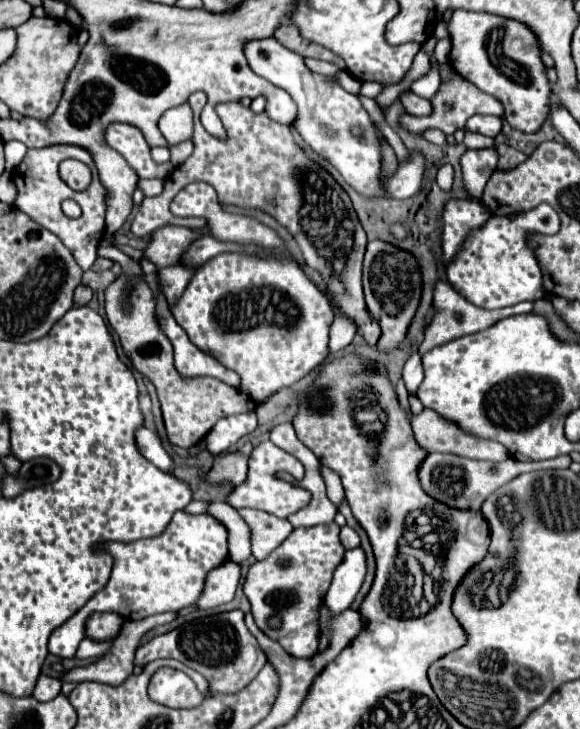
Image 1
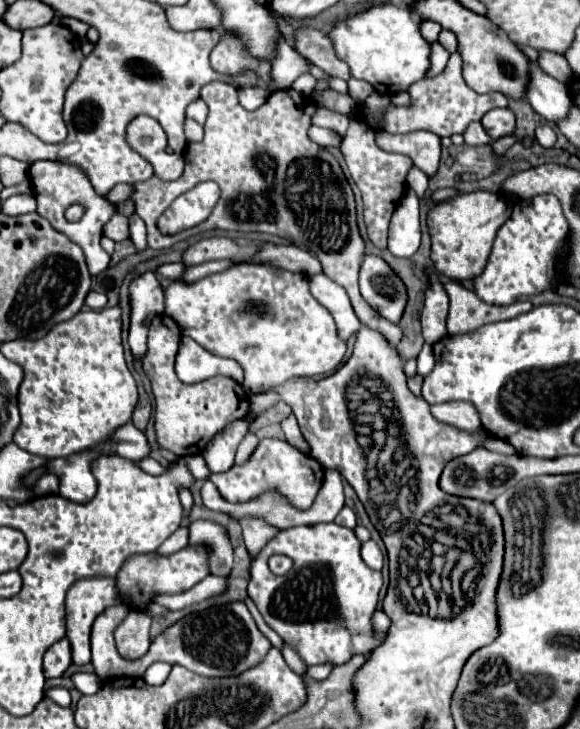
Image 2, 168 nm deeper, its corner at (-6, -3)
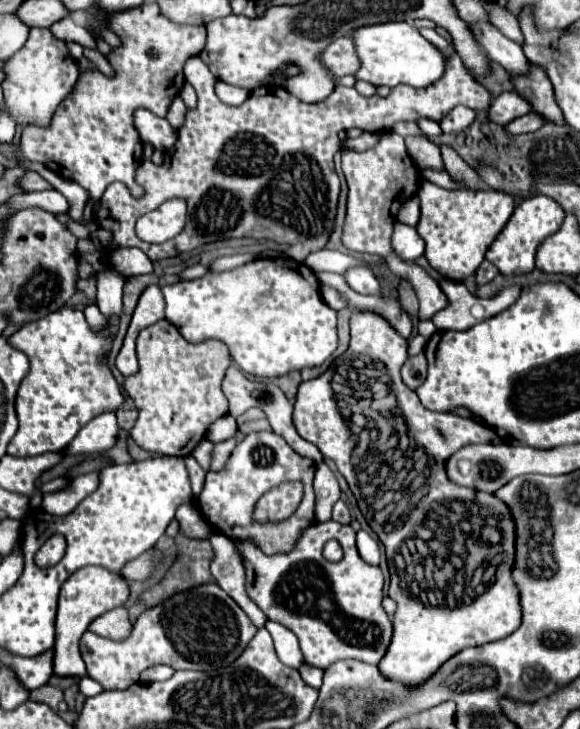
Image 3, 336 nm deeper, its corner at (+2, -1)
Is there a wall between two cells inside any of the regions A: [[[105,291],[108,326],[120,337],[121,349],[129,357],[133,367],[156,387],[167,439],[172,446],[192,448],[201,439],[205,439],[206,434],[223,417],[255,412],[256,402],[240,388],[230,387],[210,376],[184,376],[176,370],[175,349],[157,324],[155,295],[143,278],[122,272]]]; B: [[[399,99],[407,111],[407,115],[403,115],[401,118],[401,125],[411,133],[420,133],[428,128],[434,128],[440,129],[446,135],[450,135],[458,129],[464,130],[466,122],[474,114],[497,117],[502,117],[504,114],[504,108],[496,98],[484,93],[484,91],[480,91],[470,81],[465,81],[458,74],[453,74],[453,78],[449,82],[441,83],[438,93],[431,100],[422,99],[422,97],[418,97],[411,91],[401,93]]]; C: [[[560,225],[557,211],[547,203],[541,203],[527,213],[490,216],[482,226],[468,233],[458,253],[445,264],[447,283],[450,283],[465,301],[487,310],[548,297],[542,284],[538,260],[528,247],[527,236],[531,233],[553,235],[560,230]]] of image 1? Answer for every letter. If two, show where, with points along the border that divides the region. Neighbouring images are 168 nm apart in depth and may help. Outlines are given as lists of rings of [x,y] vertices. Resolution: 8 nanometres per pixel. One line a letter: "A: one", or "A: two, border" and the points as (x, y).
A: one
B: two, border (431, 100), (432, 110), (428, 115), (407, 114)
C: one

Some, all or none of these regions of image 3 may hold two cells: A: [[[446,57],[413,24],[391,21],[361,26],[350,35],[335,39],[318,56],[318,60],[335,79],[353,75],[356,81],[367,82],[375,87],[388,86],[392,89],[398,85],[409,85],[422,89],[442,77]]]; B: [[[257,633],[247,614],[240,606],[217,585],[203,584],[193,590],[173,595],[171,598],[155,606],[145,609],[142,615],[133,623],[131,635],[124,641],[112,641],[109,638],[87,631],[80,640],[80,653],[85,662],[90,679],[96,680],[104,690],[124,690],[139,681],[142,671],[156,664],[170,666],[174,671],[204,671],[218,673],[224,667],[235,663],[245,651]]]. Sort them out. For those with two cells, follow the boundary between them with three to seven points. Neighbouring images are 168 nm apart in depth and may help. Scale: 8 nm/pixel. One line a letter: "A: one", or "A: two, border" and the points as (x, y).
A: two, border (348, 36), (352, 39), (355, 54), (359, 61), (359, 66), (353, 74)
B: one

